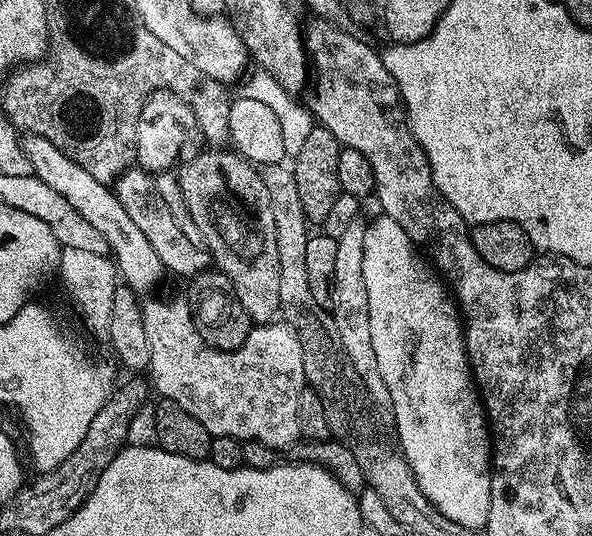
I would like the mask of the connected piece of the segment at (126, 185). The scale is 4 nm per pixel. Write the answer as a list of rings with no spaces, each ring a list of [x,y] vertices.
[[[140,167],[126,169],[115,183],[115,192],[119,203],[123,203],[123,211],[127,211],[127,215],[131,215],[139,231],[147,235],[147,243],[155,247],[155,255],[159,255],[159,259],[170,274],[192,279],[210,268],[211,258],[208,252],[199,247],[198,242],[187,239],[187,235],[183,235],[183,230],[175,223],[171,211],[167,211],[167,203],[163,203],[161,196],[155,192],[154,178],[144,169]]]

